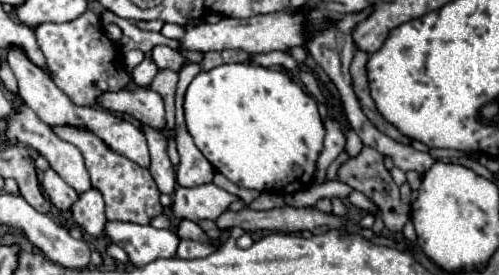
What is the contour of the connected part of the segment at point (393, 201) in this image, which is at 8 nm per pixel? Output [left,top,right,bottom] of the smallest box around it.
[336,146,410,234]

